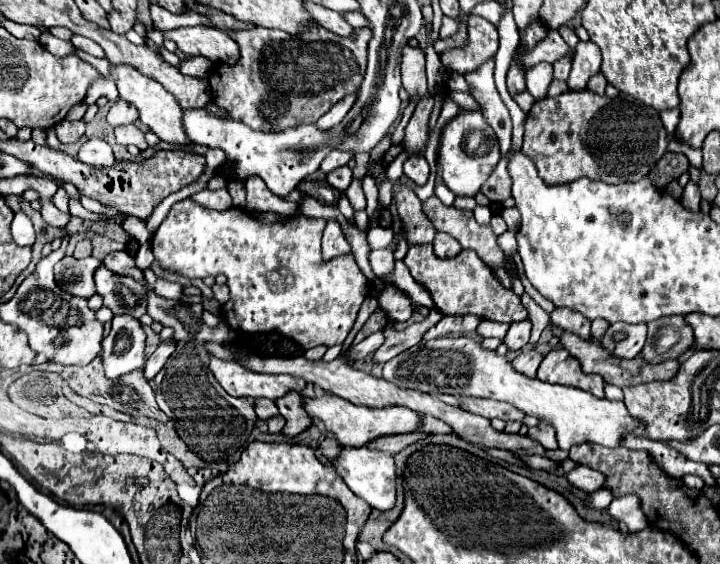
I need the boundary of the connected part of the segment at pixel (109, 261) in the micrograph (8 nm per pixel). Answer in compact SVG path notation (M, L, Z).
M110 252L110 254L104 256L102 264L104 264L108 270L112 270L114 274L130 276L130 278L134 278L134 280L138 280L138 282L142 282L142 284L146 286L146 280L144 280L142 270L136 268L134 258L130 258L126 252Z

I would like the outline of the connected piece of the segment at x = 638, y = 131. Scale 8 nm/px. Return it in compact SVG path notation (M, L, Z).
M568 90L556 98L544 98L544 100L538 100L534 102L532 110L528 112L528 118L526 118L526 124L524 124L524 144L522 144L522 152L534 160L536 168L538 168L538 174L540 178L546 182L546 184L566 184L566 182L572 182L572 180L578 180L578 178L592 178L592 180L600 180L600 182L606 182L606 184L622 184L622 182L638 182L640 178L648 176L650 170L656 166L656 162L664 156L666 152L666 146L668 146L668 132L664 130L662 126L662 120L658 116L658 112L642 102L636 102L632 96L626 96L626 94L618 94L616 98L606 98L606 96L598 96L590 90L580 90L580 92L574 92L574 90Z

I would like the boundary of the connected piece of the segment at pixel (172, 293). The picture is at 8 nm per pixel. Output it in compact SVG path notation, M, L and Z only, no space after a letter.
M156 280L154 284L154 292L162 298L172 298L172 300L178 300L182 298L182 286L180 284L174 284L174 282L164 282L164 280Z

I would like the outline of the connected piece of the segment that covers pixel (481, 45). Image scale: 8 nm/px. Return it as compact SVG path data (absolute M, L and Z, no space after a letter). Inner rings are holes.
M470 16L468 18L468 36L470 36L468 46L446 50L444 54L440 54L440 60L446 70L466 74L496 56L498 30L492 22L488 22L480 16Z

